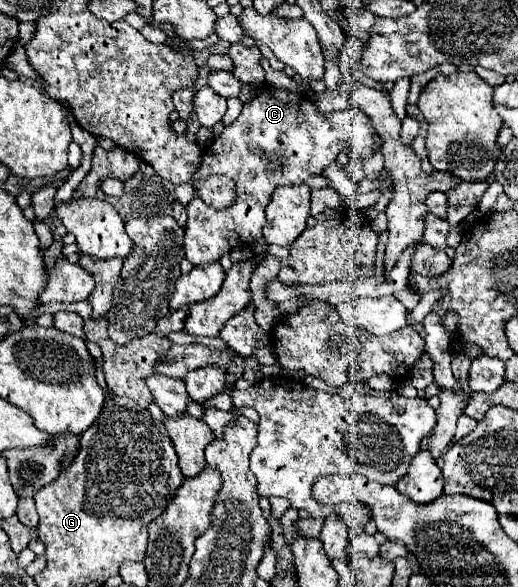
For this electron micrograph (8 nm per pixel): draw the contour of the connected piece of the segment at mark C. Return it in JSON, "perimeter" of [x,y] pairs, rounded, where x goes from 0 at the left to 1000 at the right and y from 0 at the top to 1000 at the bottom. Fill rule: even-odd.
{"perimeter":[[[514,145],[506,162],[475,175],[463,199],[448,213],[436,213],[390,261],[390,281],[371,308],[394,308],[402,298],[436,298],[456,312],[459,332],[448,353],[421,359],[402,353],[386,342],[386,332],[375,329],[375,339],[359,349],[359,441],[375,455],[402,451],[405,445],[425,445],[432,431],[444,431],[467,414],[494,414],[506,407],[510,356],[529,319],[579,315],[591,305],[618,298],[656,257],[703,271],[730,250],[730,227],[710,213],[710,199],[699,186],[672,182],[625,196],[587,162]]]}

